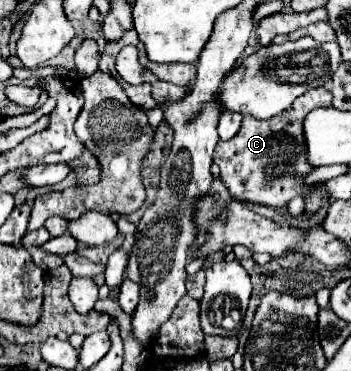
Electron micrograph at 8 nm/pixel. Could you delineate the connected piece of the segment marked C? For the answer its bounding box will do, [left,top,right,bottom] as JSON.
[215,88,333,214]

